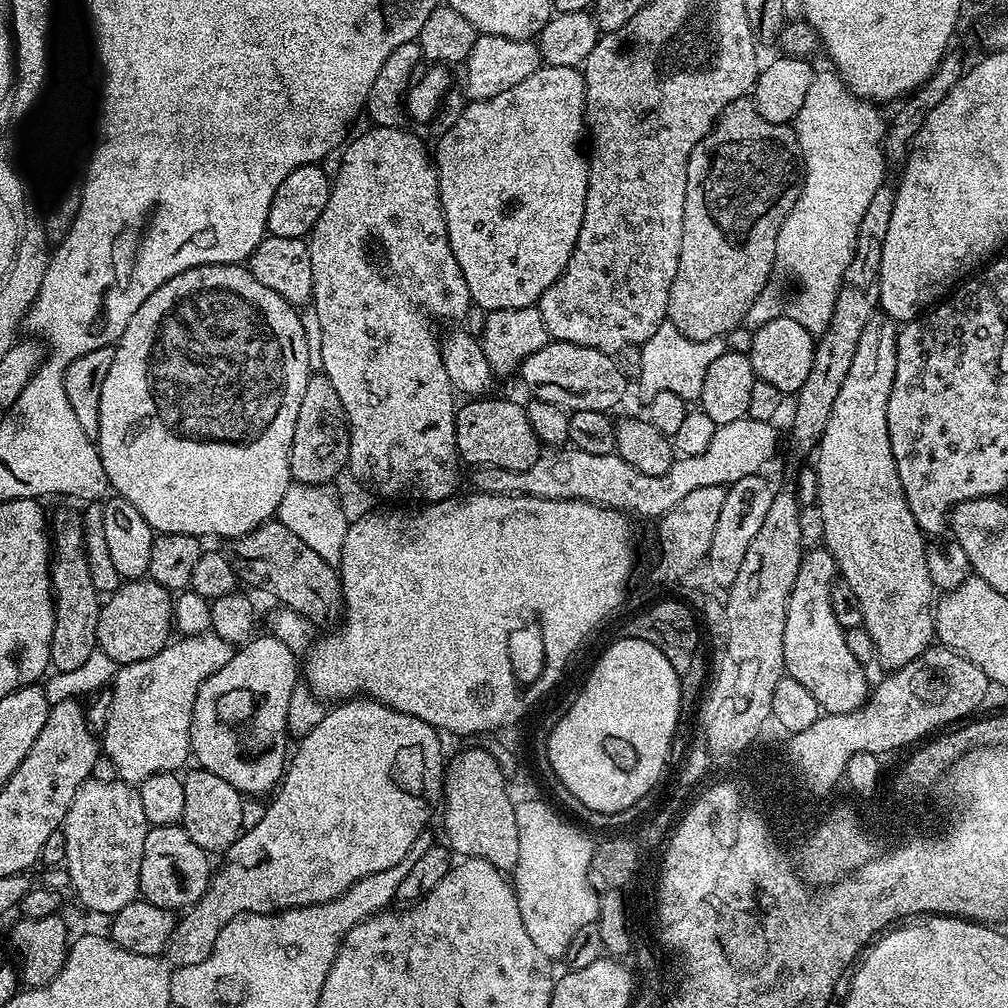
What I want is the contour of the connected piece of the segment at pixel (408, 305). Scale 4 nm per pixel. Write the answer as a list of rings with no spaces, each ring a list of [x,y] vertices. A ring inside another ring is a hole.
[[[369,127],[369,132],[361,134],[357,140],[349,139],[346,144],[345,157],[342,158],[342,166],[339,167],[338,174],[332,180],[332,189],[328,195],[326,202],[326,210],[322,210],[318,222],[314,222],[311,232],[308,233],[306,239],[308,241],[308,249],[310,250],[310,274],[312,275],[312,299],[311,303],[318,314],[318,319],[322,326],[322,374],[326,378],[330,378],[330,382],[334,385],[334,390],[338,394],[338,399],[342,402],[342,410],[346,410],[346,418],[348,419],[348,429],[350,430],[350,454],[348,455],[347,471],[352,472],[352,476],[360,484],[365,484],[372,492],[377,492],[380,496],[389,496],[392,502],[404,502],[400,500],[420,500],[424,504],[433,504],[439,500],[445,500],[451,496],[457,495],[458,488],[456,483],[460,480],[460,468],[462,469],[462,461],[456,450],[456,409],[458,407],[457,397],[454,395],[452,387],[452,379],[446,374],[446,366],[442,362],[442,354],[440,353],[440,340],[436,332],[432,329],[432,316],[436,320],[460,320],[467,314],[468,308],[473,307],[472,299],[470,298],[470,290],[466,290],[466,278],[462,278],[462,270],[458,266],[458,258],[454,258],[454,250],[450,250],[450,238],[446,230],[446,218],[442,210],[442,202],[440,201],[440,176],[436,173],[433,153],[415,136],[412,132],[404,132],[403,127],[398,128],[377,128]],[[372,236],[378,243],[384,247],[384,256],[388,259],[388,268],[392,271],[392,276],[396,279],[396,296],[372,296],[372,260],[368,257],[368,243],[371,242]]]

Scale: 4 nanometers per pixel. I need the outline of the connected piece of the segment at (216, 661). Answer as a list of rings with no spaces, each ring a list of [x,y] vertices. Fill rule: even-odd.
[[[197,632],[173,639],[154,658],[142,658],[142,662],[130,662],[117,667],[116,677],[110,685],[112,705],[108,708],[108,721],[102,732],[102,752],[112,759],[116,767],[115,775],[125,784],[138,786],[150,774],[181,771],[187,760],[190,760],[192,743],[190,742],[190,726],[194,714],[194,702],[198,698],[198,690],[210,674],[222,670],[226,662],[230,662],[234,646],[229,640],[218,638],[215,632]]]

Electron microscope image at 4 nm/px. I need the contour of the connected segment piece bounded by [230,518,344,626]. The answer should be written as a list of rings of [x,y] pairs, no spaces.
[[[273,518],[259,524],[254,531],[235,537],[231,544],[232,565],[237,577],[249,584],[249,589],[257,588],[258,591],[273,596],[280,600],[276,602],[297,612],[299,616],[305,616],[314,626],[331,625],[337,619],[344,603],[339,571],[318,554],[314,554],[314,550],[310,550],[310,546],[306,546],[298,534],[286,530],[279,519]]]

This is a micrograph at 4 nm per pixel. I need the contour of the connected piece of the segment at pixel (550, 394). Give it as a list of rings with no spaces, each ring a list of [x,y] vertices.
[[[553,340],[542,350],[528,355],[520,365],[518,374],[535,399],[556,404],[570,412],[578,409],[611,411],[628,387],[627,379],[609,353]]]

